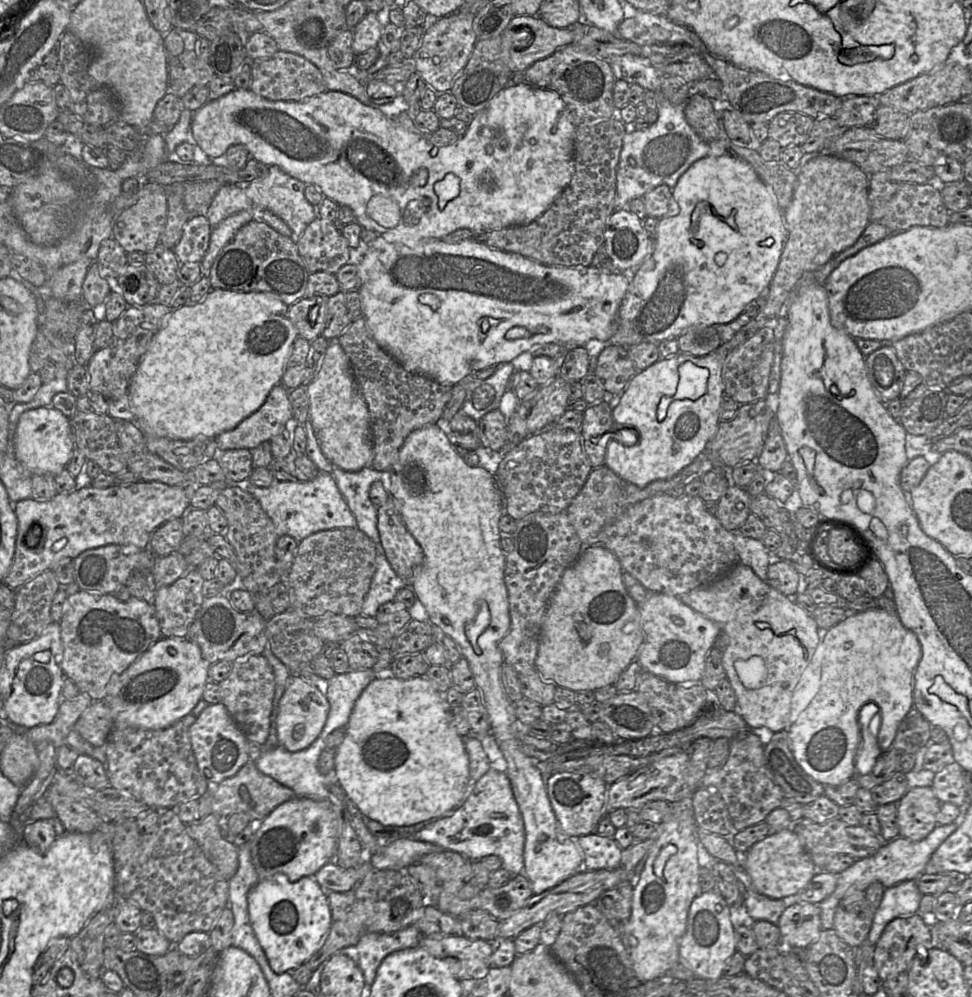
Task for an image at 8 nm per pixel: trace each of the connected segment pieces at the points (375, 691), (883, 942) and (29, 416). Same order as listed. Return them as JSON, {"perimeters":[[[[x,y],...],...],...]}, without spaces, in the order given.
{"perimeters":[[[[390,673],[376,677],[356,700],[346,734],[335,755],[337,778],[361,813],[384,826],[432,823],[459,808],[472,783],[463,737],[449,722],[444,695],[425,676],[398,679]]],[[[920,913],[893,919],[883,930],[875,945],[873,964],[881,981],[891,979],[899,973],[907,972],[913,959],[922,951],[933,948],[931,919]]],[[[49,407],[30,409],[22,413],[15,433],[15,455],[31,473],[55,476],[67,466],[75,449],[70,419],[61,411]]]]}

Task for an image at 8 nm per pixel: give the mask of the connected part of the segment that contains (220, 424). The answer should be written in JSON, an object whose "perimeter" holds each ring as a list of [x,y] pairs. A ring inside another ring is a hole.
{"perimeter":[[[211,289],[196,304],[184,304],[173,310],[164,326],[153,337],[142,357],[129,386],[129,399],[134,413],[134,425],[147,436],[167,437],[178,440],[191,440],[198,436],[216,438],[223,432],[234,429],[241,421],[257,411],[265,402],[271,389],[281,383],[285,364],[289,358],[298,332],[289,317],[289,306],[265,292],[236,292],[224,289]]]}

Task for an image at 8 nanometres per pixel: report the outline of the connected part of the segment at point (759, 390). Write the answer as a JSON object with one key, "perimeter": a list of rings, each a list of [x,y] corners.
{"perimeter":[[[770,325],[759,329],[752,337],[729,352],[722,366],[724,395],[729,396],[739,405],[766,399],[774,359],[773,352],[774,329]]]}

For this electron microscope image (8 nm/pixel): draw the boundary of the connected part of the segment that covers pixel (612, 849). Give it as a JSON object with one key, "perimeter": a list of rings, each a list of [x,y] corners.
{"perimeter":[[[596,832],[580,836],[578,839],[585,858],[587,871],[613,870],[621,865],[622,849],[614,838],[608,838]]]}

